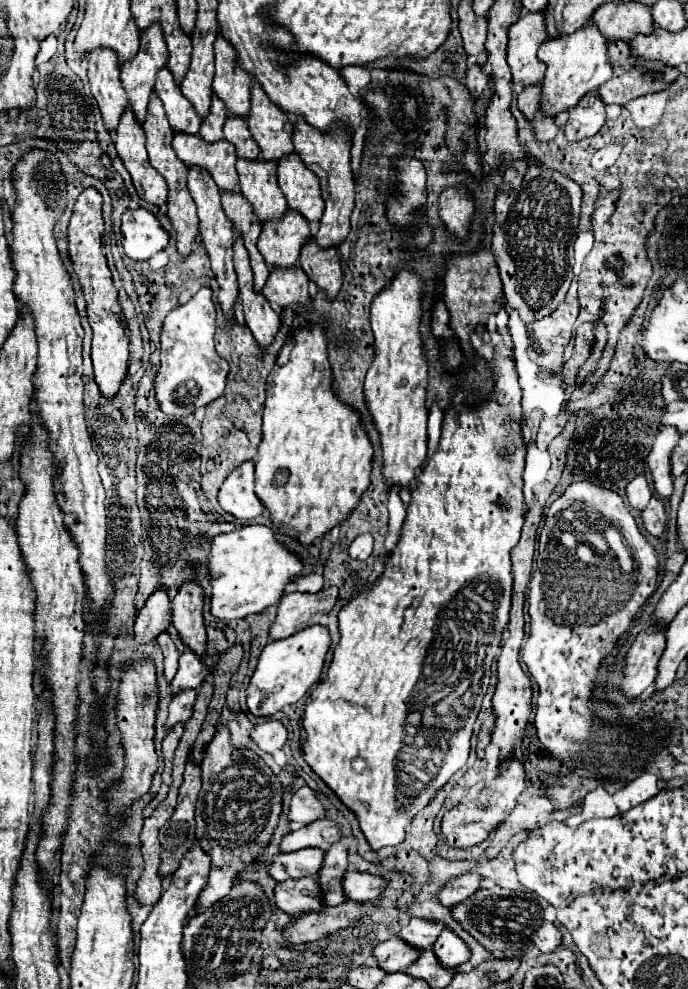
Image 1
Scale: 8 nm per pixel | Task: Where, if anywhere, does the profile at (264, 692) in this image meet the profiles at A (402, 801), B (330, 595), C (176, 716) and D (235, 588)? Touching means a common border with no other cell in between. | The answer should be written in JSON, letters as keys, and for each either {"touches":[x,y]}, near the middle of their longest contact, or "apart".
{"A":{"touches":[316,683]},"B":{"touches":[293,633]},"C":"apart","D":"apart"}

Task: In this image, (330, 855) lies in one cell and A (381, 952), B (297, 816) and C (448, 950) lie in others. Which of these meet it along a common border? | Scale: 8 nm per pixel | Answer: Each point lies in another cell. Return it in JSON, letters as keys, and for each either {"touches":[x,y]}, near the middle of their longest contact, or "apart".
{"A":"apart","B":"apart","C":"apart"}

